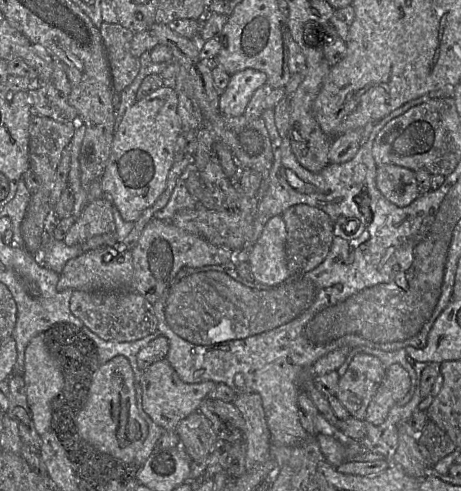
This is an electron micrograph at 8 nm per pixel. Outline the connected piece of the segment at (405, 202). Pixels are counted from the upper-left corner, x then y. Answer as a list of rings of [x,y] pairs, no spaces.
[[[396,165],[377,167],[376,186],[386,200],[398,207],[406,207],[420,196],[414,172]]]

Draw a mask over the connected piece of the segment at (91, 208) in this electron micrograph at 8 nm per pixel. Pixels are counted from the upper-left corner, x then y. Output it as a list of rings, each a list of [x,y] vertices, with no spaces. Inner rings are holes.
[[[108,197],[89,202],[67,232],[64,243],[74,246],[94,236],[113,234],[115,231],[113,206]]]

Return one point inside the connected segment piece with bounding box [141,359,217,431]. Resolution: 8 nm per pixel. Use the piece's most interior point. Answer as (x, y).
(167, 400)

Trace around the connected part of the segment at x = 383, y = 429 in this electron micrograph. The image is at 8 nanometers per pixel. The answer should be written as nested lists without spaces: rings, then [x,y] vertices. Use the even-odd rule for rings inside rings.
[[[408,356],[409,362],[413,365],[415,371],[416,371],[416,378],[418,378],[419,383],[417,383],[416,390],[411,397],[410,401],[405,405],[405,406],[400,406],[395,404],[391,410],[388,413],[388,416],[386,420],[380,424],[380,425],[374,425],[366,420],[365,421],[365,426],[366,426],[366,435],[365,437],[360,441],[361,445],[365,450],[370,450],[379,454],[382,454],[385,459],[388,459],[392,462],[392,457],[396,452],[396,449],[398,447],[398,430],[399,426],[403,422],[407,422],[413,412],[418,409],[418,405],[423,399],[420,393],[420,382],[421,382],[421,375],[423,370],[428,366],[429,363],[427,362],[418,362],[413,360]]]

